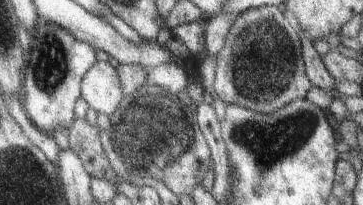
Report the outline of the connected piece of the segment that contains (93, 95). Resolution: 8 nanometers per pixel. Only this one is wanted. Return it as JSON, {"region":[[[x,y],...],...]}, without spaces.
{"region":[[[98,61],[84,81],[83,99],[98,114],[115,115],[121,109],[127,95],[118,67]]]}

